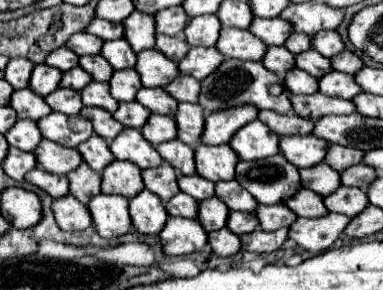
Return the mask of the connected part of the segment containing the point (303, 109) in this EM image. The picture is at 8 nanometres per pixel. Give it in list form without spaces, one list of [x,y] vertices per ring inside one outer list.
[[[312,93],[312,95],[290,95],[290,103],[296,115],[308,117],[308,119],[320,119],[324,115],[350,115],[356,111],[352,101],[346,99],[336,99],[328,97],[322,93]]]

